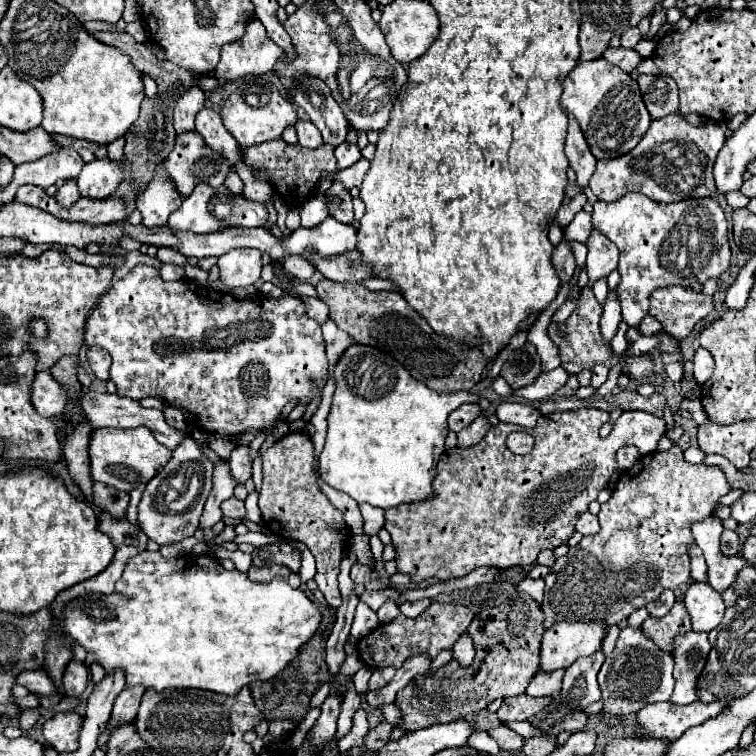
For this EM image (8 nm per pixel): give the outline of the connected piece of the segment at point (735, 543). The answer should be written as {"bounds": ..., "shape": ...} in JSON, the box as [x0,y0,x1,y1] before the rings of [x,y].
{"bounds":[721,530,739,556],"shape":[[[723,530],[721,552],[723,552],[723,556],[735,556],[739,552],[739,534],[737,532]]]}

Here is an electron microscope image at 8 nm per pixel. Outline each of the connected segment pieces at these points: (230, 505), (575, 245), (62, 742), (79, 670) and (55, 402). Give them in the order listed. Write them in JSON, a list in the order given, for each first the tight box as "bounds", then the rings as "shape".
[{"bounds":[221,498,245,520],"shape":[[[229,498],[221,504],[221,510],[227,518],[235,518],[235,520],[241,520],[245,516],[245,504],[237,498]]]},{"bounds":[570,241,587,270],"shape":[[[571,241],[570,245],[574,251],[576,265],[581,268],[581,270],[585,269],[586,266],[586,256],[587,256],[587,247],[584,243],[578,241]]]},{"bounds":[43,710,83,752],"shape":[[[75,710],[57,712],[43,724],[43,736],[49,748],[57,752],[73,752],[79,746],[79,732],[83,726],[83,716]]]},{"bounds":[63,660,89,696],"shape":[[[71,660],[65,674],[63,674],[65,694],[67,696],[81,696],[85,686],[87,686],[87,676],[89,676],[87,666],[83,662],[79,662],[79,660]]]},{"bounds":[31,372,67,418],"shape":[[[49,372],[35,374],[35,380],[31,384],[31,404],[41,416],[45,416],[45,418],[59,416],[63,412],[65,400],[67,400],[65,390],[55,384],[55,380],[53,380],[53,376],[49,376]]]}]

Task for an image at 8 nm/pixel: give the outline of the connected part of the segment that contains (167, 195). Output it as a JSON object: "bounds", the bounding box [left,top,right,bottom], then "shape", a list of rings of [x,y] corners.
{"bounds":[137,164,183,228],"shape":[[[157,164],[155,174],[147,188],[137,196],[137,210],[143,214],[143,226],[155,228],[165,226],[169,214],[181,206],[183,198],[177,192],[173,180],[161,164]]]}

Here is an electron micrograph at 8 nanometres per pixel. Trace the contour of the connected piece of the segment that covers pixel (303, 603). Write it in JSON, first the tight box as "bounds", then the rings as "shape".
{"bounds":[65,552,321,696],"shape":[[[143,552],[129,560],[109,596],[87,596],[65,610],[67,634],[87,652],[95,652],[105,672],[123,670],[127,684],[141,684],[157,692],[165,688],[199,688],[227,696],[235,696],[251,682],[265,682],[283,672],[319,624],[321,610],[303,590],[291,588],[279,576],[265,584],[253,582],[239,570],[225,570],[211,554],[163,558],[159,552]]]}

